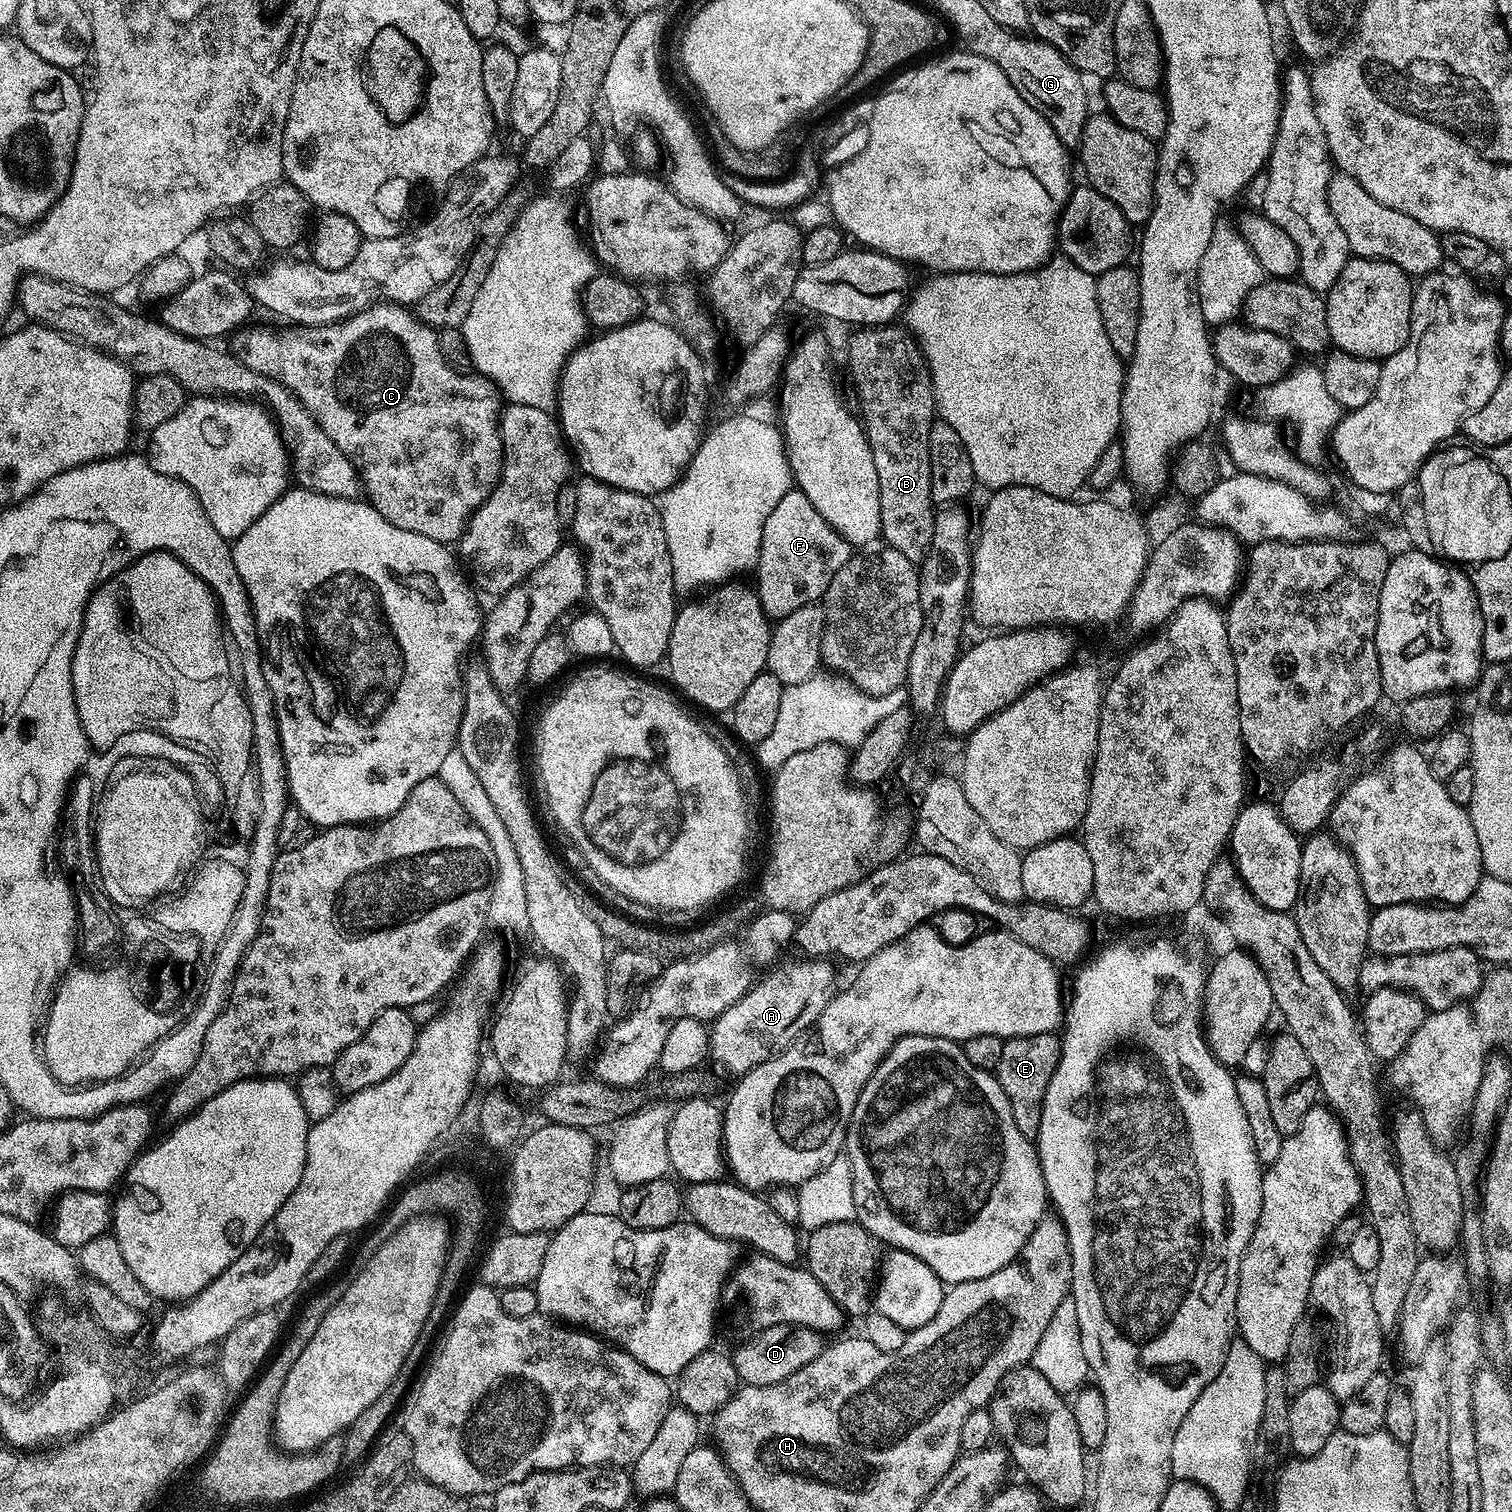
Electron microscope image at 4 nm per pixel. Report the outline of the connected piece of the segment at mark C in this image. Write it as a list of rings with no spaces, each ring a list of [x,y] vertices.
[[[391,302],[374,304],[354,313],[353,316],[347,316],[345,320],[337,320],[334,324],[280,326],[284,328],[267,328],[266,325],[260,324],[257,328],[248,327],[241,327],[231,337],[232,355],[242,362],[242,366],[254,370],[254,374],[262,374],[278,382],[300,399],[300,405],[316,419],[320,429],[330,438],[330,442],[334,442],[334,446],[338,446],[338,450],[355,466],[367,503],[372,504],[374,510],[378,510],[378,514],[386,518],[386,522],[398,526],[398,530],[410,530],[410,534],[426,534],[426,538],[434,538],[439,544],[451,545],[459,541],[472,516],[496,489],[496,483],[500,481],[500,471],[504,468],[504,443],[500,437],[502,393],[496,383],[488,376],[479,374],[464,376],[468,374],[457,371],[442,354],[437,329],[424,323],[411,307],[403,304]]]

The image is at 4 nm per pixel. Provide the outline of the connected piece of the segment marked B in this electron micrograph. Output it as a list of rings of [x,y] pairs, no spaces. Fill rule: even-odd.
[[[864,326],[848,340],[848,366],[856,382],[860,398],[859,419],[868,435],[874,454],[874,470],[878,470],[880,487],[880,536],[889,548],[906,554],[913,562],[924,559],[934,532],[936,512],[930,494],[930,426],[937,419],[936,395],[932,389],[932,373],[924,361],[924,353],[916,337],[907,327]]]

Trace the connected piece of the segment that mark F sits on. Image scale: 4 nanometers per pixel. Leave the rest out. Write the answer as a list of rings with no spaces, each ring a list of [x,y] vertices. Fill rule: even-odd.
[[[790,490],[770,510],[766,526],[762,526],[760,561],[754,569],[754,591],[760,597],[765,615],[778,621],[786,614],[794,614],[807,604],[815,604],[830,586],[834,574],[854,555],[853,545],[846,543],[814,510],[810,498],[798,490]]]

